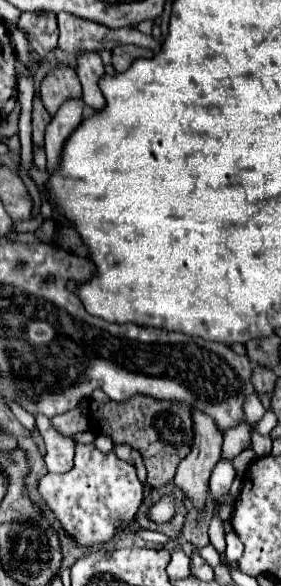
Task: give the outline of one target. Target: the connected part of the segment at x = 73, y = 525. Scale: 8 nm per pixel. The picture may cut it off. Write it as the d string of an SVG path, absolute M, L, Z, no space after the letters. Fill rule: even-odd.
M77 442L74 456L74 467L68 473L46 473L38 481L38 493L46 501L52 515L60 521L62 531L78 545L78 547L104 547L114 539L118 527L134 523L134 517L142 505L142 483L136 477L136 469L118 459L114 453L102 453L96 445L82 445Z

